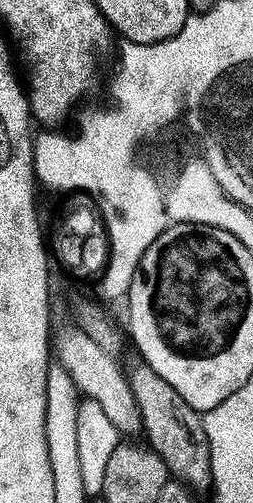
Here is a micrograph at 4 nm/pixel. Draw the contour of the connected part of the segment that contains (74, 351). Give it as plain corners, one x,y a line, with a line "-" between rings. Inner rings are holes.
79,328
72,329
67,331
58,342
56,339
56,361
69,373
74,386
85,398
93,398
99,402
100,407
121,436
140,435
142,433
141,417
126,373
117,367
114,355
103,352
103,348
99,348
99,344
91,340
91,336
87,336

